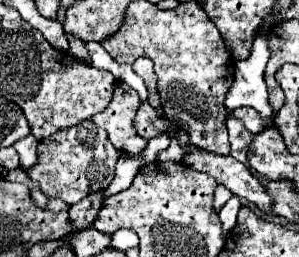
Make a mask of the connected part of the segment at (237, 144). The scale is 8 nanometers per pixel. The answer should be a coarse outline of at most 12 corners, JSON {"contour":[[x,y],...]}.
{"contour":[[228,119],[226,126],[236,157],[251,170],[246,153],[254,133],[240,121]]}

